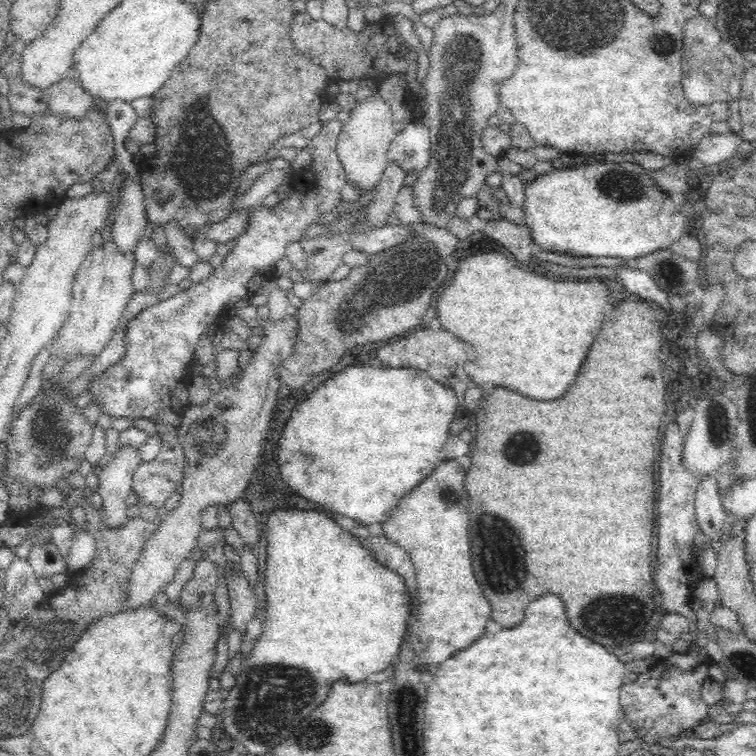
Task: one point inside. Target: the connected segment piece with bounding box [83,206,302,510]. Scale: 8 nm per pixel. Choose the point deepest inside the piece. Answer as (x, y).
(150, 380)

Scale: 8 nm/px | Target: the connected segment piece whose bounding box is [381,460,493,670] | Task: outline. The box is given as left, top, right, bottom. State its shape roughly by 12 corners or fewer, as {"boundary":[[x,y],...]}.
{"boundary":[[442,462],[385,537],[416,577],[408,638],[432,670],[478,642],[493,619],[472,570],[470,504]]}

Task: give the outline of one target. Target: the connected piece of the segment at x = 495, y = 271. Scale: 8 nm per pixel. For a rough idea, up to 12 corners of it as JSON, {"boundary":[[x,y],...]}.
{"boundary":[[468,256],[438,316],[466,372],[534,400],[576,380],[610,294]]}

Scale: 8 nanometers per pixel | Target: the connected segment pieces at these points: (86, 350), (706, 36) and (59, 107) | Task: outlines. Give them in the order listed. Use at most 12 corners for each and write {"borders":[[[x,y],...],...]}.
{"borders":[[[91,245],[53,356],[99,354],[134,296],[135,249]],[[710,22],[686,24],[684,99],[740,97],[749,64]],[[19,71],[9,78],[11,110],[28,117],[51,108],[82,117],[96,98],[81,80],[62,75],[54,84],[31,85]]]}

